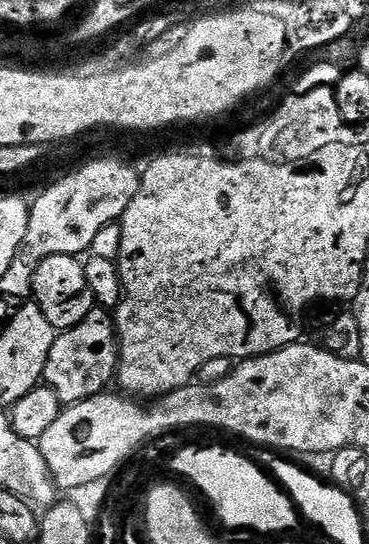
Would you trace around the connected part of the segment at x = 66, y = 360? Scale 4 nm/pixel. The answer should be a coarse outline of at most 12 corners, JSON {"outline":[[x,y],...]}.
{"outline":[[95,306],[59,331],[42,371],[63,406],[118,375],[118,325]]}

